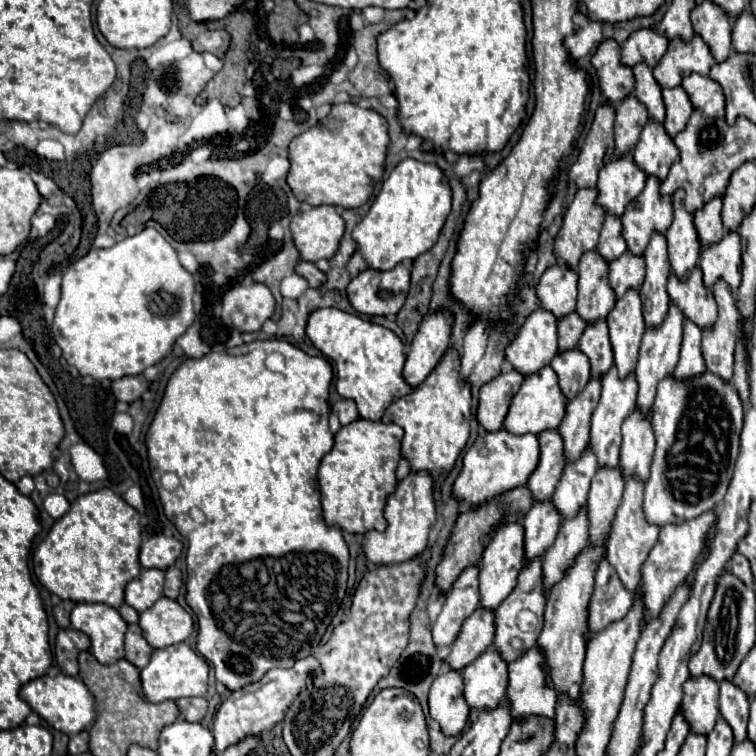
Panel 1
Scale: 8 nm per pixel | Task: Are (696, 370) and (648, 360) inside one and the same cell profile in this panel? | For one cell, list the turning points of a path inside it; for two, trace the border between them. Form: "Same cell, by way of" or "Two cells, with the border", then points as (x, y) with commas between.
Two cells, with the border (673, 376), (676, 364), (679, 360), (683, 340), (683, 325), (685, 320)

